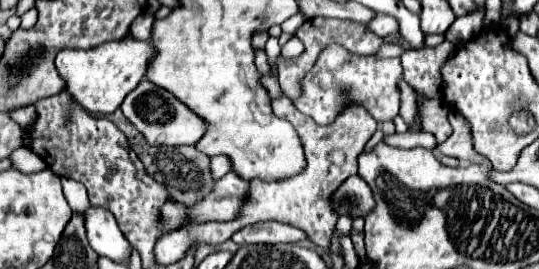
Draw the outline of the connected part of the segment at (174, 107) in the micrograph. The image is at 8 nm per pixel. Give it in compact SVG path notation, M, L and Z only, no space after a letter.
M141 80L139 86L127 94L125 102L121 104L121 110L123 110L125 118L145 136L145 140L155 146L197 144L199 138L207 130L207 124L197 114L193 114L183 102L177 102L177 98L171 92L157 88L149 80Z

